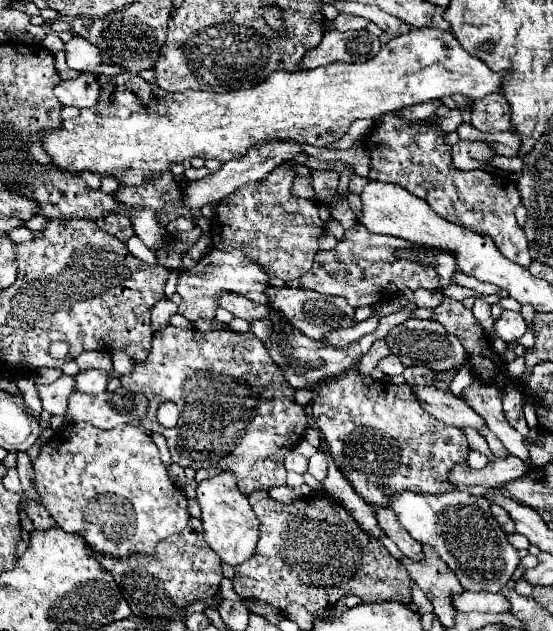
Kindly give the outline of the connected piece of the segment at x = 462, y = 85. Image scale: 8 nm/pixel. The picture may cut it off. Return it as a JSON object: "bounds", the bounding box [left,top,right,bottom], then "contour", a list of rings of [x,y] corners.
{"bounds":[41,28,509,186],"contour":[[[413,28],[409,34],[389,40],[375,58],[363,64],[337,62],[299,72],[277,70],[253,88],[227,94],[203,90],[171,94],[161,92],[157,84],[145,82],[139,74],[99,74],[97,82],[101,84],[101,92],[97,104],[93,108],[81,110],[77,118],[65,120],[61,128],[45,132],[41,146],[53,160],[53,164],[63,172],[93,172],[99,176],[113,176],[121,186],[139,186],[161,176],[161,172],[171,170],[175,164],[183,164],[191,158],[215,158],[221,162],[237,160],[245,156],[245,152],[253,144],[265,140],[297,140],[313,146],[329,146],[337,142],[357,118],[375,120],[387,112],[397,112],[413,104],[431,102],[453,94],[463,94],[469,100],[479,100],[481,96],[489,94],[501,94],[501,84],[505,82],[507,74],[509,72],[493,72],[479,56],[465,52],[465,48],[461,48],[451,32],[439,28]]]}

